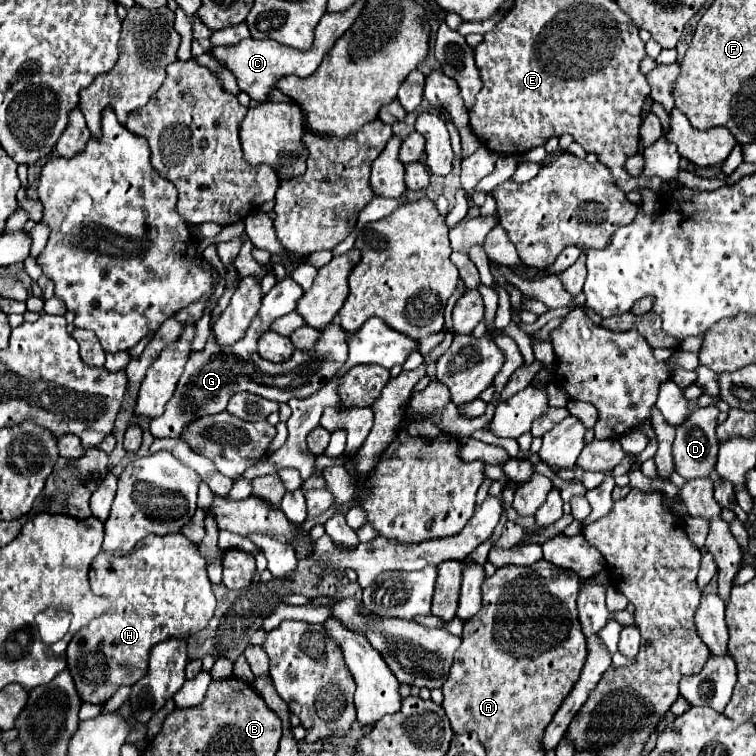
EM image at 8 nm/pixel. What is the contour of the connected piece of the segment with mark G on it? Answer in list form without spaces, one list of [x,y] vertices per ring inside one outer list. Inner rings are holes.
[[[285,278],[283,282],[275,284],[273,290],[263,298],[263,306],[261,306],[259,314],[253,318],[249,330],[245,332],[245,336],[239,342],[235,342],[231,346],[219,346],[219,344],[215,344],[213,334],[211,334],[205,350],[201,350],[201,354],[189,356],[189,362],[185,366],[181,382],[175,388],[171,402],[167,402],[165,412],[159,418],[151,420],[151,434],[155,438],[181,436],[183,430],[191,422],[195,422],[207,414],[223,412],[227,408],[229,398],[237,392],[259,394],[273,402],[289,402],[291,398],[307,398],[309,394],[315,394],[323,384],[327,384],[333,378],[333,374],[347,360],[347,334],[335,322],[333,322],[331,330],[325,330],[325,340],[319,340],[319,346],[315,346],[313,358],[309,354],[299,354],[299,366],[291,366],[291,374],[281,374],[281,368],[277,368],[277,374],[273,374],[275,372],[273,364],[267,364],[257,354],[259,336],[265,330],[269,330],[273,320],[277,320],[283,314],[293,312],[301,294],[303,294],[303,288],[295,280]]]

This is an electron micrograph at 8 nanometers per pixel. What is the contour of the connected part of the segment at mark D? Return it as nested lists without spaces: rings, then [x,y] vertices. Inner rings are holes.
[[[717,406],[697,408],[697,410],[691,412],[691,418],[683,426],[677,426],[677,438],[673,442],[673,458],[675,458],[677,474],[681,474],[683,478],[687,478],[687,480],[691,480],[691,478],[707,478],[709,474],[715,472],[717,450],[719,450],[717,416],[719,416]]]

